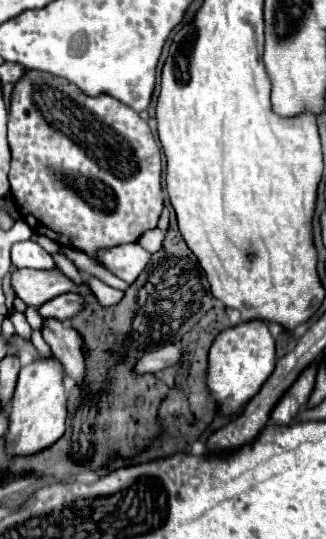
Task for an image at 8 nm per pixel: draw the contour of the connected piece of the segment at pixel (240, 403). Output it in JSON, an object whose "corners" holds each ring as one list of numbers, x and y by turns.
{"corners":[[251,320,227,328,217,336,209,350,209,366,205,372,205,386,209,396,217,402,223,416,239,416,243,406,261,390,263,382,275,368,275,340,265,322]]}

